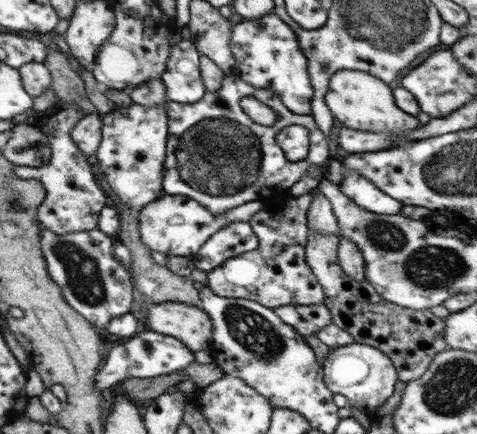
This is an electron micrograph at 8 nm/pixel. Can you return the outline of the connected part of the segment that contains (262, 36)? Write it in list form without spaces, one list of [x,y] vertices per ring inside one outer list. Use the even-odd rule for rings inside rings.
[[[266,14],[258,20],[235,19],[230,35],[230,50],[236,59],[233,73],[256,88],[270,89],[282,104],[297,115],[310,114],[314,89],[304,56],[295,32],[276,14]]]

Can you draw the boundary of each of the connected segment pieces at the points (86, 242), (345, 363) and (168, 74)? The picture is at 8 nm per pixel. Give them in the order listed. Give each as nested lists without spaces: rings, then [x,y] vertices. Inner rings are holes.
[[[41,229],[41,247],[49,275],[57,281],[68,303],[98,328],[108,327],[113,318],[130,313],[134,298],[130,274],[114,260],[112,246],[112,240],[100,229],[68,234]]]
[[[360,343],[346,344],[338,348],[331,348],[328,357],[322,365],[324,372],[324,383],[328,390],[334,395],[340,394],[348,399],[348,405],[360,410],[364,410],[368,417],[377,416],[376,410],[380,409],[396,390],[395,385],[399,382],[396,368],[384,352],[379,348]]]
[[[190,39],[180,40],[172,46],[167,70],[161,76],[168,101],[192,104],[206,94],[200,72],[199,54]]]

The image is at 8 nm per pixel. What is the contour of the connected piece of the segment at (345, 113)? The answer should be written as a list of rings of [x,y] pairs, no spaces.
[[[335,72],[329,80],[325,101],[333,116],[352,130],[400,134],[404,130],[414,130],[418,126],[418,120],[414,116],[396,108],[388,84],[378,80],[376,76],[370,76],[368,72]]]

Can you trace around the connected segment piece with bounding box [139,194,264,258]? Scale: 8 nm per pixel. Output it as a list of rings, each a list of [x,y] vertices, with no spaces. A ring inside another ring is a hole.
[[[166,195],[142,207],[140,216],[141,239],[152,251],[164,252],[166,255],[194,257],[198,255],[201,246],[214,234],[229,226],[230,223],[249,222],[252,216],[264,210],[260,200],[246,202],[236,208],[231,208],[219,215],[214,215],[201,202],[193,197],[182,195]]]

